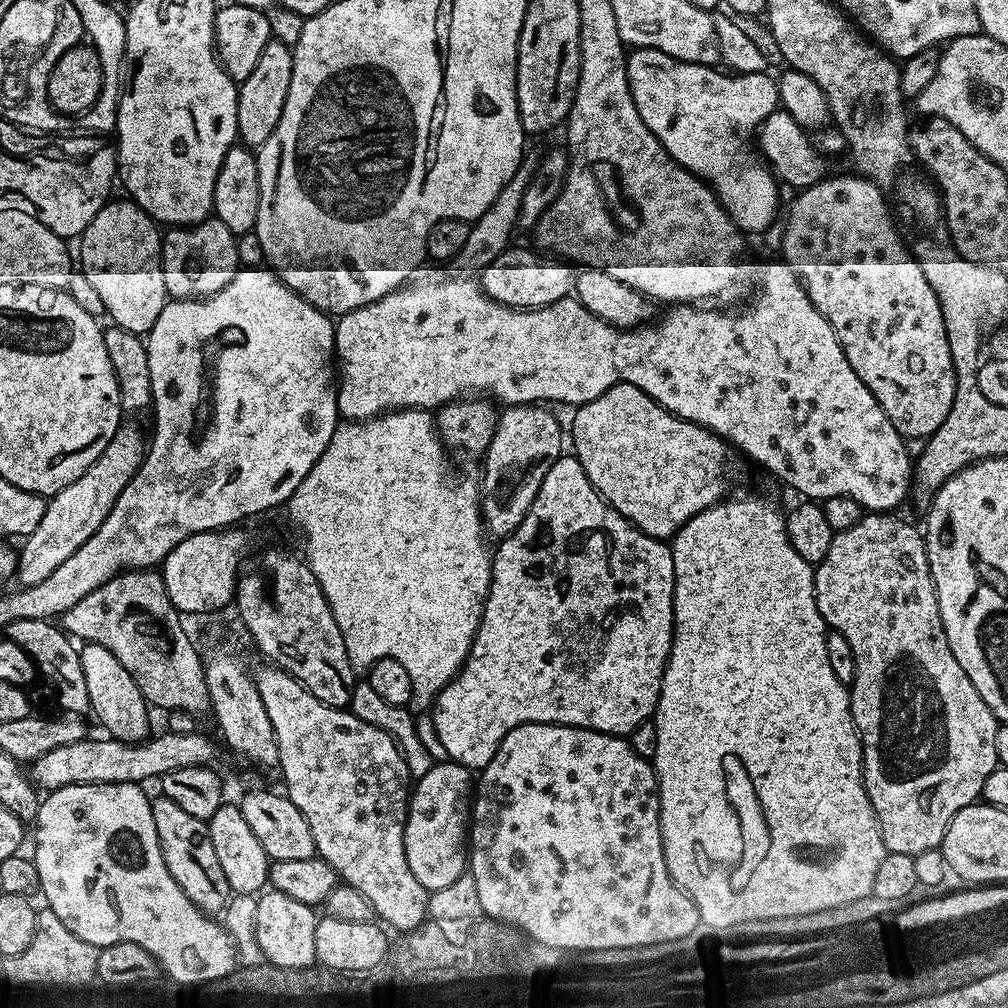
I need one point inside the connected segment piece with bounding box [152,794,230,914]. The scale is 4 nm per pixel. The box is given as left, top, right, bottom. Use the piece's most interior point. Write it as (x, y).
(185, 842)

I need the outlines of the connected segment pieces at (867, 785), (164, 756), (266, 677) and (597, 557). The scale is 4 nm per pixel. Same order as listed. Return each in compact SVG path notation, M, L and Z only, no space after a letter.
M864 514L857 524L849 526L845 532L837 531L830 542L830 550L826 550L826 558L815 565L816 605L822 614L825 625L829 629L840 632L850 642L850 650L854 650L856 673L850 685L852 698L852 720L856 731L860 733L860 746L864 749L864 788L876 812L876 821L880 824L880 837L885 849L894 854L917 856L931 848L939 848L944 840L946 830L958 814L966 806L977 803L984 791L986 778L998 767L996 759L996 715L982 702L982 694L974 690L974 682L958 666L954 654L950 650L950 642L946 638L946 630L942 626L940 607L936 597L936 587L932 581L932 572L928 569L928 549L924 547L921 529L899 520L896 514Z
M161 731L161 736L153 735L143 742L125 742L115 738L103 738L104 740L91 740L85 738L74 742L70 746L58 746L58 750L50 750L50 754L42 754L30 768L30 776L41 789L51 790L70 786L71 784L140 784L144 780L162 778L168 772L182 770L186 766L198 766L203 768L211 765L212 744L206 737L200 736L199 731L190 734L174 734Z
M264 667L268 668L255 669L254 679L278 738L278 772L284 775L290 802L302 810L302 818L314 834L316 856L325 860L343 883L363 894L389 929L412 931L428 916L430 893L410 874L410 862L406 862L404 827L410 777L401 748L378 726L314 698L284 669Z
M561 454L558 462L550 466L526 518L522 518L520 525L497 544L500 545L494 548L492 556L490 590L468 658L456 677L436 695L436 703L430 709L432 725L438 734L438 742L442 742L445 757L463 768L482 770L494 758L500 739L523 724L569 724L571 728L592 728L595 732L627 737L642 721L653 719L664 668L668 665L668 655L672 649L672 595L676 575L671 547L665 541L632 527L626 517L613 510L586 478L582 466L572 454Z

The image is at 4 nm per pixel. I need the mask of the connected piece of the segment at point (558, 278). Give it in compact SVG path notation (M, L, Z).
M515 246L505 248L502 254L498 254L498 258L494 258L494 262L479 269L478 283L481 290L491 300L505 304L513 310L545 308L559 300L569 299L576 286L573 269L559 259L540 256L535 256L528 248L515 248Z

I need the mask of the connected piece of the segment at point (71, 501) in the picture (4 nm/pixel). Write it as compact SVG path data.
M121 426L114 438L110 438L106 450L98 454L94 466L47 501L48 509L42 514L42 522L38 522L38 530L23 537L21 544L24 545L18 548L18 580L21 585L37 584L50 578L50 574L54 574L54 570L58 570L58 566L62 566L62 562L66 562L66 558L70 558L70 554L74 554L74 550L78 550L78 546L102 526L118 494L126 490L130 478L134 478L139 470L145 451L146 440L140 437L139 430Z

